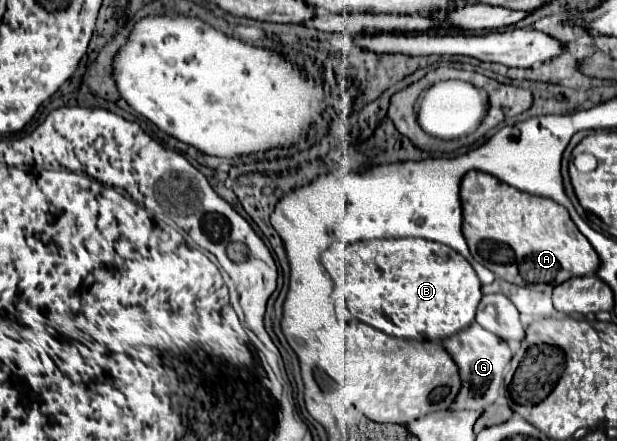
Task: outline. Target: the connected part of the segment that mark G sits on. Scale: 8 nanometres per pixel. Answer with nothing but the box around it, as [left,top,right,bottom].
[442,321,512,411]

